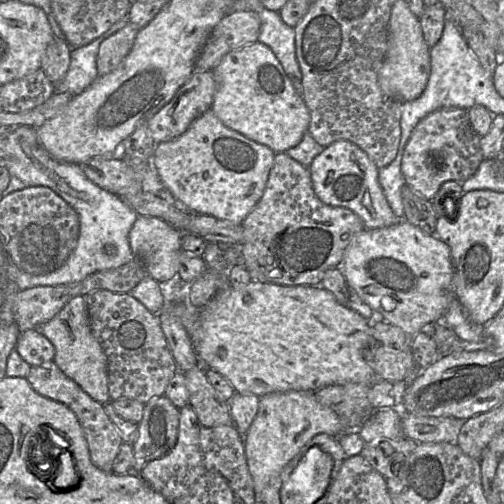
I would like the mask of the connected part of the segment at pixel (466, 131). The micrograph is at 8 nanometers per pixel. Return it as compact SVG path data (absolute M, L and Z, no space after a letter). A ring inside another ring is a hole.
M442 108L431 112L417 123L404 148L401 172L405 184L431 200L444 182L464 182L475 173L484 159L480 138L472 128L468 110Z

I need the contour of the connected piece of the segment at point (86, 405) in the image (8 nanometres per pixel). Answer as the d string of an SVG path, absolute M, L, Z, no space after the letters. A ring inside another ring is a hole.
M52 361L41 366L32 366L26 377L39 395L65 404L76 415L87 440L92 463L104 472L113 472L112 467L123 441L116 426L104 410L104 405L91 398L72 379L67 377Z

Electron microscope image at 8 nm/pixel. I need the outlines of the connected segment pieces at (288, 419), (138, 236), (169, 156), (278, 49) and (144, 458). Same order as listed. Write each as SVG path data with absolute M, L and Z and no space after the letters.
M288 391L284 393L269 393L262 397L259 397L259 409L258 413L253 420L248 432L244 435L244 449L245 449L245 455L247 459L247 465L249 472L251 474L251 477L253 479L254 484L254 492L255 492L255 499L256 502L261 502L261 495L264 492L264 490L282 474L285 466L302 450L302 448L310 442L316 435L318 434L329 434L331 436L340 437L341 435L344 435L345 433L349 431L355 431L355 430L348 430L343 423L340 421L338 415L331 410L330 408L322 405L316 398L314 391Z
M138 216L129 232L130 248L156 282L178 278L182 233L165 221Z
M211 109L179 137L159 143L152 164L164 186L187 211L242 224L263 195L275 152L226 127Z
M266 7L261 9L259 16L261 29L258 41L273 51L301 95L301 71L296 59L295 29L282 20L279 12Z
M165 396L151 399L144 405L138 437L133 444L133 472L139 473L147 463L164 457L174 448L179 418L180 409Z

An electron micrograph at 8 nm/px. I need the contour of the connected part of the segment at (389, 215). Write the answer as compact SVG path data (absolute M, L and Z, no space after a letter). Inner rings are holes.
M337 140L326 146L313 159L309 171L316 196L327 205L352 210L362 220L365 228L384 228L399 221L378 182L379 168L356 144L348 140Z

